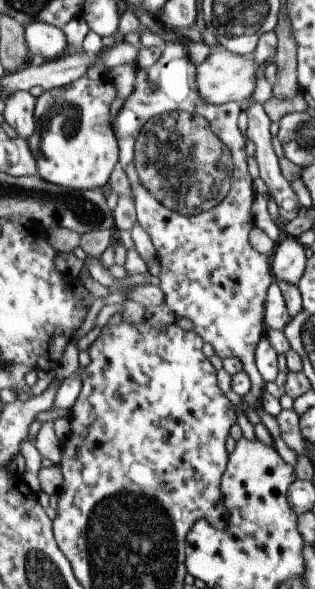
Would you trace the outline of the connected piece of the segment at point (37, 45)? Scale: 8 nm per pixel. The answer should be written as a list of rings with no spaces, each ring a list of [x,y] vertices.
[[[30,21],[24,26],[24,40],[31,55],[54,60],[63,55],[67,42],[60,28],[41,21]]]

